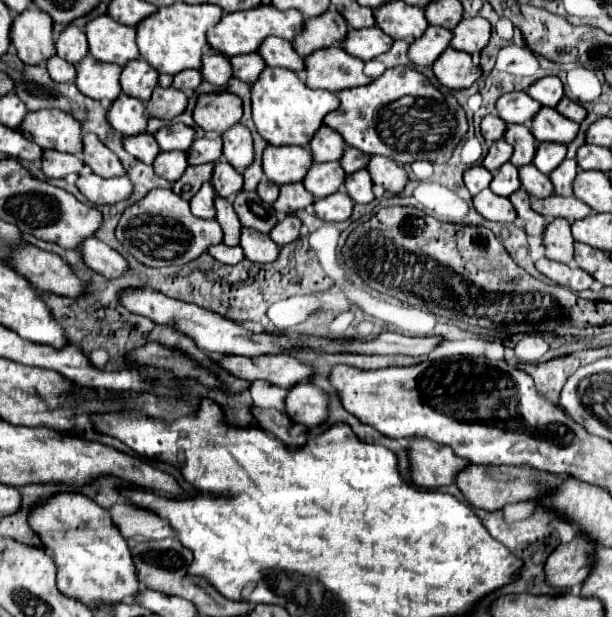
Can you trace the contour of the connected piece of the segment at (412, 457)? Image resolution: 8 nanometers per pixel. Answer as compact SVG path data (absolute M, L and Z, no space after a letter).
M423 437L407 439L409 471L415 485L443 487L455 483L455 475L469 463L457 457L447 445L433 443Z

